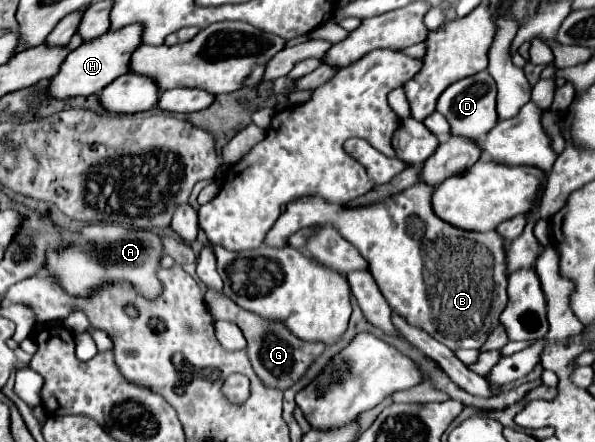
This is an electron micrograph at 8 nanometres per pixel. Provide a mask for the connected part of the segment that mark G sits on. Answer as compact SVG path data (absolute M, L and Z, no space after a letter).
M209 289L205 293L205 301L209 311L215 315L215 319L223 319L223 321L233 321L239 325L239 329L243 331L245 339L247 339L247 351L249 351L249 359L253 363L255 373L259 375L261 381L265 381L271 387L279 387L279 389L287 389L293 381L297 381L307 367L321 355L321 351L325 349L323 343L307 343L299 337L295 337L285 323L281 321L269 321L263 319L247 309L241 309L239 305L235 305L223 291L213 291Z

